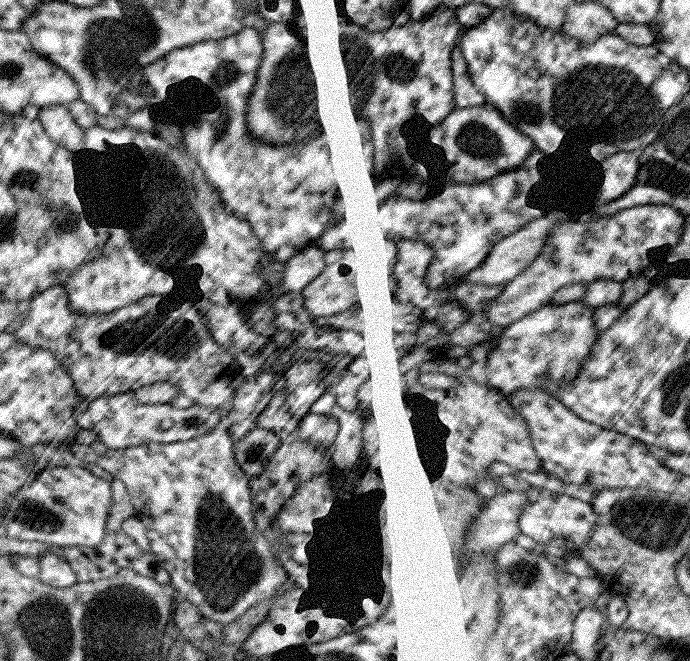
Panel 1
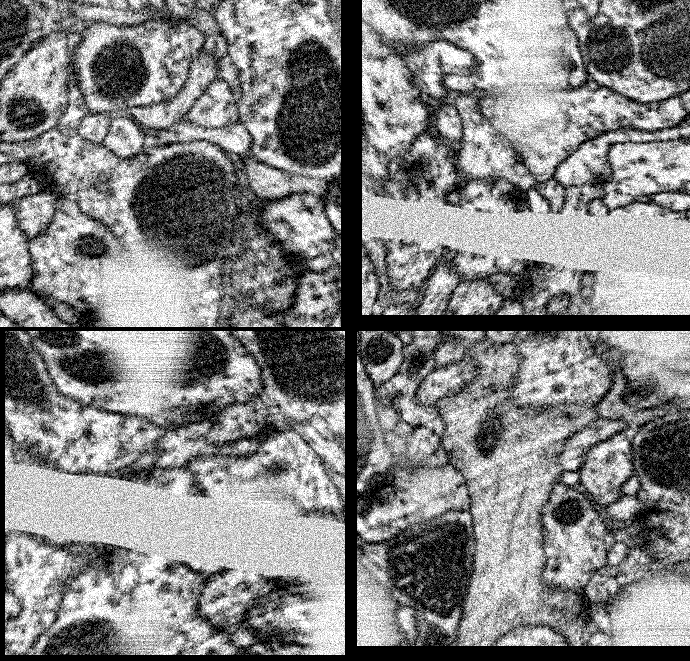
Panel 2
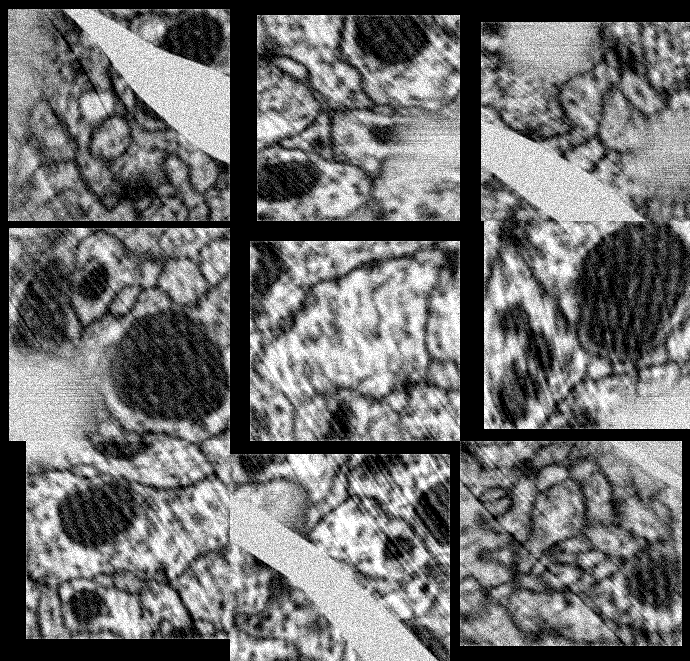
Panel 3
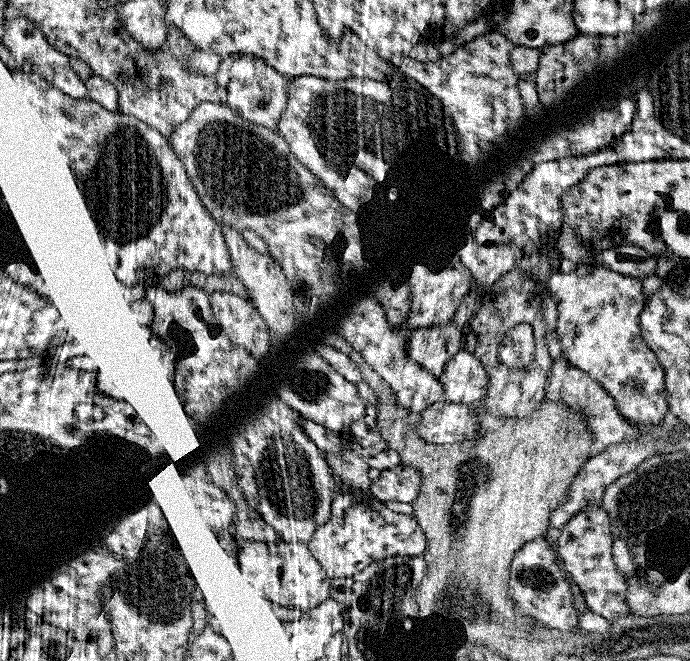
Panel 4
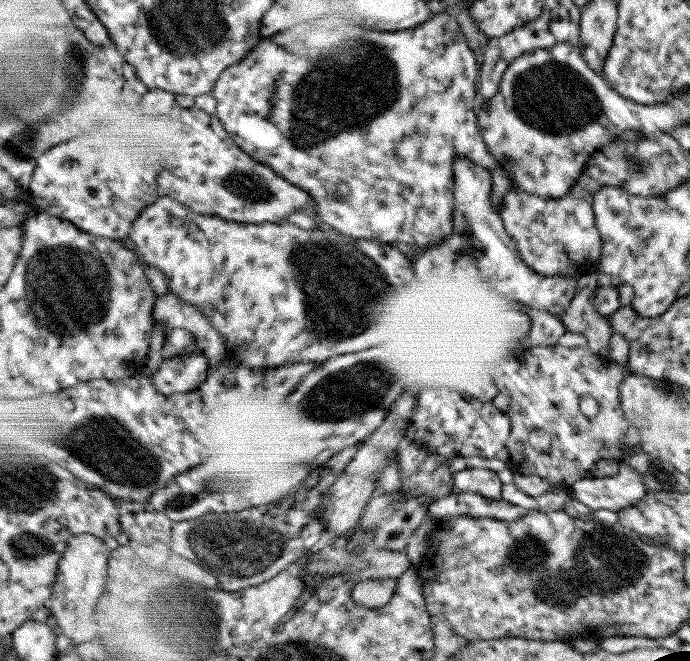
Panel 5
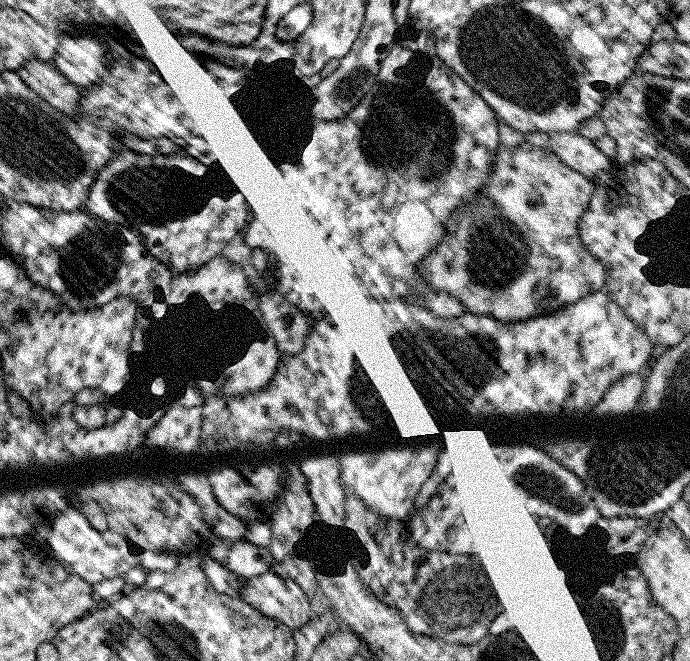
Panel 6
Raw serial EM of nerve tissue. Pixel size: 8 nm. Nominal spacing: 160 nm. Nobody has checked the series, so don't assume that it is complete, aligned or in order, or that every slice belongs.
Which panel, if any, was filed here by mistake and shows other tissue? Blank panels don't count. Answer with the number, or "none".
none

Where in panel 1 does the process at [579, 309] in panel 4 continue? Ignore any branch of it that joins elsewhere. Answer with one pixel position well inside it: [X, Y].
[545, 347]

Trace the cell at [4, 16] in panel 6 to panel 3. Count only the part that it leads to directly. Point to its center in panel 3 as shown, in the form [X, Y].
[101, 270]

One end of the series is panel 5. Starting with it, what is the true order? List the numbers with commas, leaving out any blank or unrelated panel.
5, 6, 3, 1, 2, 4

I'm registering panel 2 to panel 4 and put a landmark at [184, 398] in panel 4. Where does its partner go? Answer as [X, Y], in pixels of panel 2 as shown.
[198, 584]

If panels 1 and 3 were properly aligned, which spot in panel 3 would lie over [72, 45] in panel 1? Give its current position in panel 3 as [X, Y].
[685, 268]

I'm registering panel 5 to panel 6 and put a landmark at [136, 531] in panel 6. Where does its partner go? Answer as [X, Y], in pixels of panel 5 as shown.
[574, 472]

